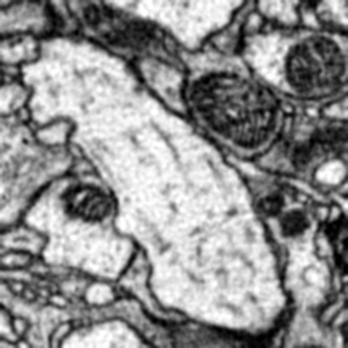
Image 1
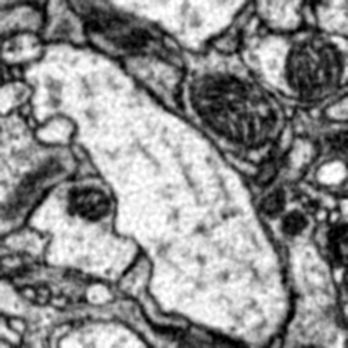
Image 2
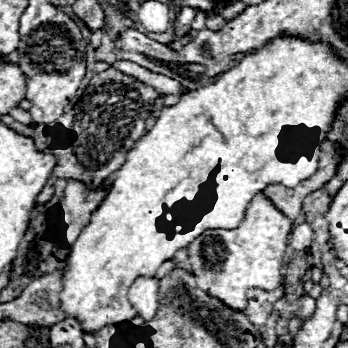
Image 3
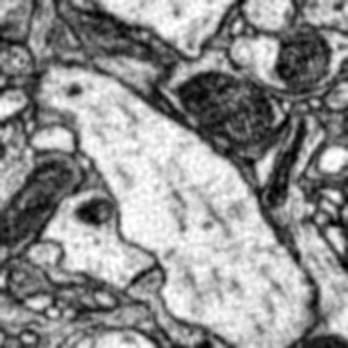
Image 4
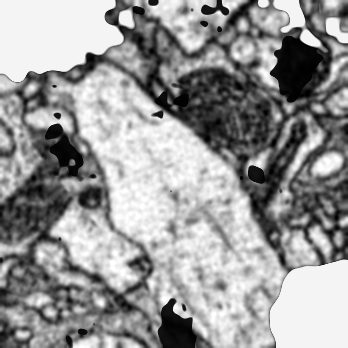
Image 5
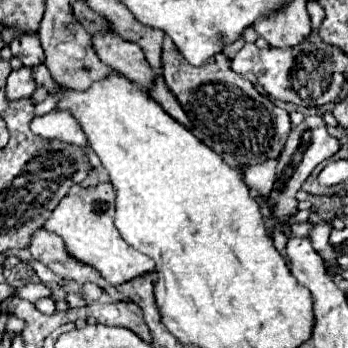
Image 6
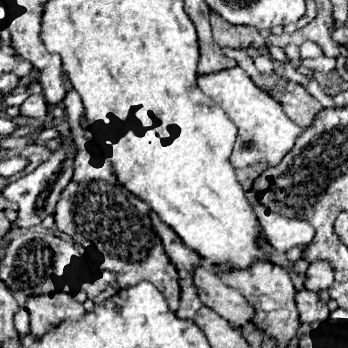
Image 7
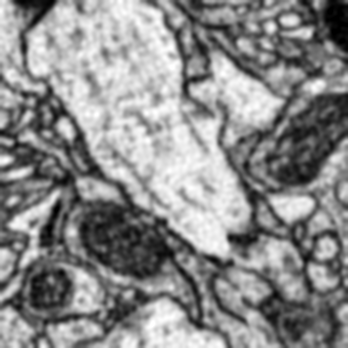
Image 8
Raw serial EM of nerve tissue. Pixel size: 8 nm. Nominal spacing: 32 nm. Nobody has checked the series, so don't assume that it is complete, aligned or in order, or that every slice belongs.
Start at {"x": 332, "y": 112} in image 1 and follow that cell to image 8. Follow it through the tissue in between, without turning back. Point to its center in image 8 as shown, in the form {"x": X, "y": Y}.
{"x": 3, "y": 260}

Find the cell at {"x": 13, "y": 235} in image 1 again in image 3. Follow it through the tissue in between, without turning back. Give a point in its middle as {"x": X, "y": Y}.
{"x": 259, "y": 305}

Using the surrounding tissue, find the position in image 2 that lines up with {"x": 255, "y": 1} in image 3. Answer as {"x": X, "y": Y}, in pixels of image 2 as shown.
{"x": 336, "y": 275}

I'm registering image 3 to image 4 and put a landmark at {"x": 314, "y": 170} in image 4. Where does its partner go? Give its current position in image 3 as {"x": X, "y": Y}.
{"x": 164, "y": 34}

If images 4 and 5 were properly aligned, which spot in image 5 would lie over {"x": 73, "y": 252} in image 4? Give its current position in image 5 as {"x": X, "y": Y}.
{"x": 74, "y": 253}

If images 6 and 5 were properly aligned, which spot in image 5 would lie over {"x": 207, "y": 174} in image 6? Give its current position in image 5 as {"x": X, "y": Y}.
{"x": 200, "y": 165}

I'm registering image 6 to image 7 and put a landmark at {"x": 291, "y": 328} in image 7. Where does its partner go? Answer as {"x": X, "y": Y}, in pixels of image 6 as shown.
{"x": 47, "y": 28}

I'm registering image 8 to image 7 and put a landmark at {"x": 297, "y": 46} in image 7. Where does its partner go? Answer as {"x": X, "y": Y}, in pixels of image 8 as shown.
{"x": 277, "y": 19}

